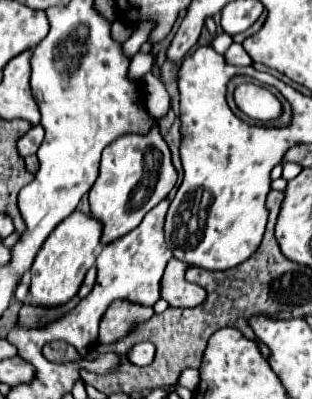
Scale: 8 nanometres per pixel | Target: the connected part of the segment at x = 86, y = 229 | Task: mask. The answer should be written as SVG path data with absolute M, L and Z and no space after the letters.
M74 211L68 215L44 241L40 247L30 273L32 273L32 283L30 283L30 297L28 301L34 305L44 305L44 307L54 307L66 303L70 297L76 295L80 289L86 271L96 263L98 253L102 251L102 223L94 219L92 215L86 215L82 211Z

